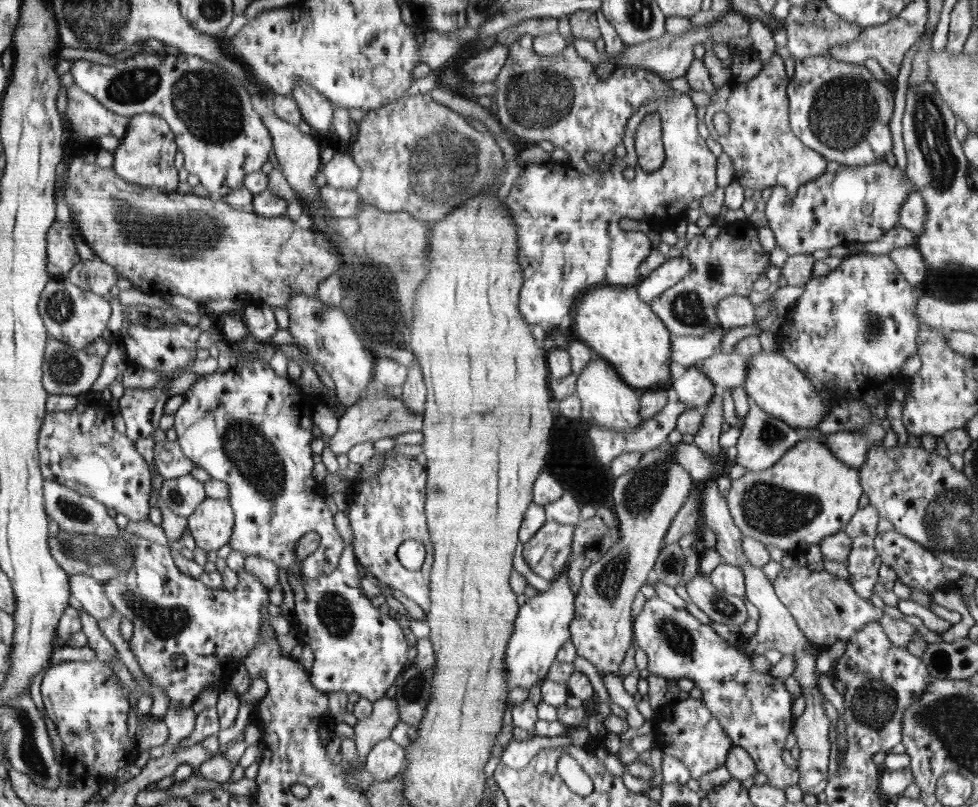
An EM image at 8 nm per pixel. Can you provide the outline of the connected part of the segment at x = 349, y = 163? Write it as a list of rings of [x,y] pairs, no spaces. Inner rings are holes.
[[[337,151],[327,164],[322,165],[320,174],[326,177],[328,186],[338,189],[354,190],[361,177],[361,172],[353,158]]]

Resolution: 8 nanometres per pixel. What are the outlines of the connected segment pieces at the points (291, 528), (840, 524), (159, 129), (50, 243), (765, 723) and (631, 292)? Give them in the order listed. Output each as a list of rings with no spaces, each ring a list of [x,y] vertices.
[[[264,360],[239,361],[223,373],[202,375],[190,388],[181,394],[184,402],[174,414],[174,430],[177,441],[196,466],[204,470],[215,480],[228,485],[228,502],[235,512],[235,534],[232,535],[230,548],[243,552],[245,556],[260,556],[276,563],[277,568],[287,573],[297,562],[296,546],[306,533],[320,535],[318,549],[301,562],[300,570],[306,582],[318,576],[330,574],[339,566],[344,541],[336,532],[332,512],[324,502],[326,488],[318,486],[312,476],[312,413],[316,405],[315,396],[304,393],[288,377],[280,377]]]
[[[818,439],[799,440],[772,468],[764,472],[747,472],[731,481],[726,503],[734,525],[743,535],[765,545],[803,556],[804,549],[810,544],[819,544],[828,536],[845,529],[859,510],[858,503],[863,494],[858,470],[848,467],[834,457],[832,451]]]
[[[149,113],[130,117],[125,135],[119,140],[113,155],[113,168],[125,181],[143,187],[156,187],[165,193],[178,188],[178,170],[174,166],[176,142],[164,118]]]
[[[56,221],[47,232],[47,269],[53,279],[68,278],[71,268],[82,259],[72,237],[72,223]]]
[[[656,596],[649,597],[644,602],[641,612],[633,620],[632,628],[639,648],[642,648],[648,657],[649,672],[668,680],[680,678],[692,680],[696,688],[702,690],[703,703],[720,721],[720,726],[724,728],[726,736],[732,740],[733,745],[748,751],[754,759],[757,772],[765,774],[768,784],[782,790],[797,784],[800,775],[782,761],[784,744],[793,730],[795,716],[792,715],[792,704],[794,699],[790,697],[790,692],[784,686],[784,679],[772,676],[769,671],[765,673],[752,671],[752,656],[745,648],[747,641],[742,640],[738,645],[730,645],[710,625],[700,623],[687,609],[676,608]]]
[[[628,286],[592,287],[580,296],[574,316],[576,336],[599,358],[614,367],[621,379],[632,388],[672,387],[670,374],[672,334],[660,317],[646,304],[637,290]]]

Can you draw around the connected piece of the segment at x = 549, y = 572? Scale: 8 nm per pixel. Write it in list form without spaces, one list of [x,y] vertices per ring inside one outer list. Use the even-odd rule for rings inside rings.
[[[546,521],[523,545],[523,557],[534,574],[554,581],[569,564],[573,543],[572,526]]]

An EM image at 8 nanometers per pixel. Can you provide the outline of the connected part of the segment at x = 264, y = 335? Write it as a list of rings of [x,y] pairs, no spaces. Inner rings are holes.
[[[247,305],[240,317],[249,330],[249,334],[259,341],[270,343],[273,334],[278,329],[274,310],[268,305]]]

